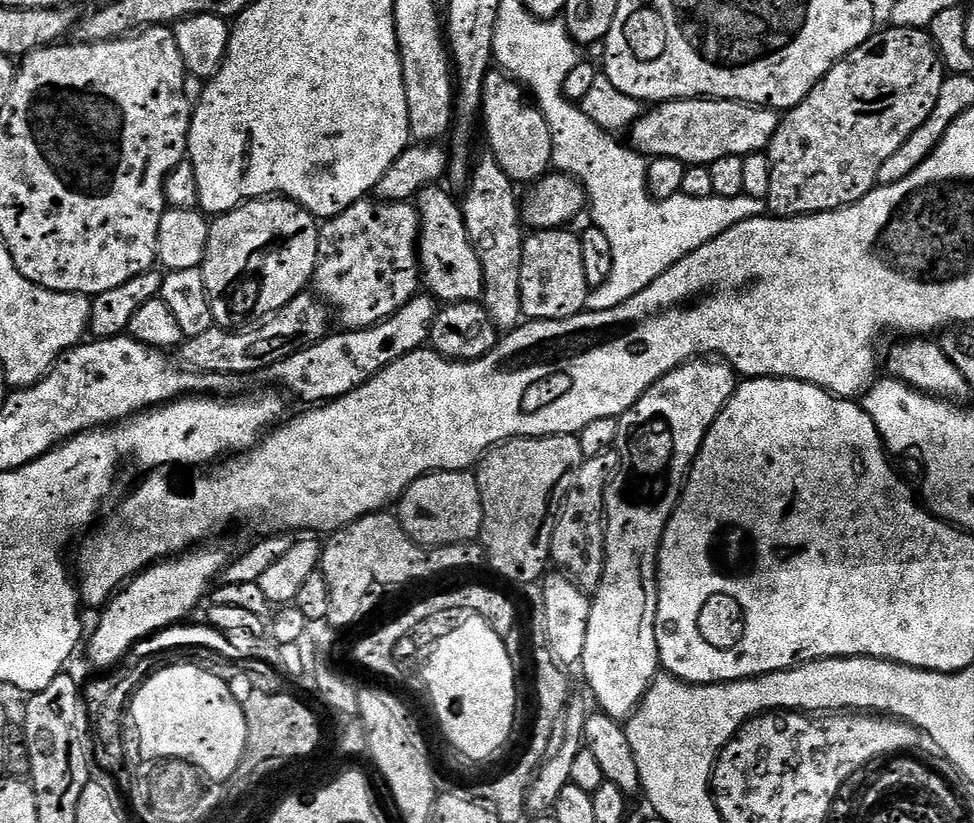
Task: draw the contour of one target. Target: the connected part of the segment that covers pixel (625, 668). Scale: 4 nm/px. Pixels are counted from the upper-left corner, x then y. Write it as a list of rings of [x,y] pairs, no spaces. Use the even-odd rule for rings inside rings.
[[[693,358],[686,364],[679,364],[674,370],[670,370],[654,386],[630,406],[623,416],[619,417],[620,425],[618,426],[618,438],[616,439],[614,450],[620,456],[620,468],[613,476],[608,489],[604,495],[604,514],[606,517],[606,558],[604,559],[604,569],[602,570],[602,582],[596,588],[594,595],[591,597],[592,609],[590,610],[590,626],[586,630],[586,650],[582,650],[582,658],[578,665],[579,671],[584,671],[584,680],[588,683],[588,688],[592,691],[592,696],[597,700],[599,711],[606,713],[610,718],[621,722],[627,721],[628,717],[635,712],[638,705],[644,701],[644,695],[647,694],[648,688],[656,679],[661,671],[660,651],[658,650],[658,638],[656,637],[656,615],[658,614],[658,569],[660,566],[660,543],[664,537],[664,531],[668,525],[669,518],[676,508],[676,503],[680,501],[680,493],[684,491],[686,477],[692,470],[692,464],[696,461],[696,456],[700,452],[702,442],[706,438],[709,426],[716,421],[718,414],[726,406],[726,402],[736,393],[738,383],[738,374],[732,367],[720,358]]]

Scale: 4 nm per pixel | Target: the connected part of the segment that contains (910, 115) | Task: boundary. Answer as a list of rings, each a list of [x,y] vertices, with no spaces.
[[[887,27],[873,32],[862,46],[849,56],[843,56],[799,106],[783,113],[778,130],[766,149],[770,162],[770,194],[766,208],[773,217],[832,212],[858,202],[877,187],[882,162],[886,162],[886,158],[890,158],[890,154],[930,118],[930,110],[934,110],[934,102],[938,102],[946,75],[940,51],[923,28]]]

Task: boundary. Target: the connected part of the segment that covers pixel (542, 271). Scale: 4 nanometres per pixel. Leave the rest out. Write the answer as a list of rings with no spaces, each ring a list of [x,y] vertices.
[[[567,227],[541,228],[525,235],[522,246],[522,310],[529,321],[565,320],[586,309],[589,286],[579,235]]]

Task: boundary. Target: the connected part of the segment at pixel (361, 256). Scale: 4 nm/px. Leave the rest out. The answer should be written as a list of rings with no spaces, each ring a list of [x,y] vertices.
[[[365,198],[342,210],[342,214],[327,217],[320,224],[314,288],[320,299],[330,305],[335,319],[336,316],[340,319],[341,329],[369,328],[381,324],[418,295],[422,288],[418,251],[420,234],[419,207],[406,200]]]

